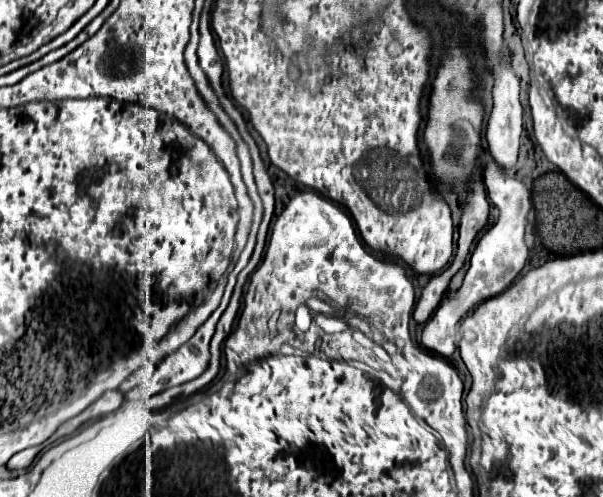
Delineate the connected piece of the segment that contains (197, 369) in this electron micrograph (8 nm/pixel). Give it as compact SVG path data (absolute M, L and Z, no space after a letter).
M229 282L219 308L195 332L193 340L189 340L189 344L183 344L181 348L177 348L177 352L173 352L161 360L161 364L157 366L153 380L151 380L151 394L159 394L165 388L189 382L205 372L205 368L209 364L209 342L215 334L215 326L217 326L221 314L225 312L225 308L229 304L231 292L233 292L233 288Z

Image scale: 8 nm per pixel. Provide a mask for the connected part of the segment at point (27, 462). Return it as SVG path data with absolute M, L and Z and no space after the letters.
M37 446L27 448L27 450L21 450L21 452L17 452L17 454L13 454L13 456L11 456L11 460L7 462L7 468L9 468L9 470L29 468L29 466L31 466L31 462L33 462L33 458L35 458L39 452L41 452L41 450L37 450Z

